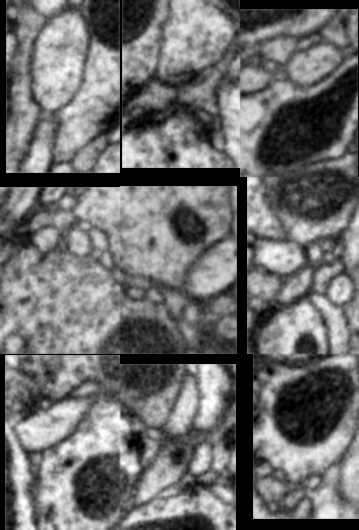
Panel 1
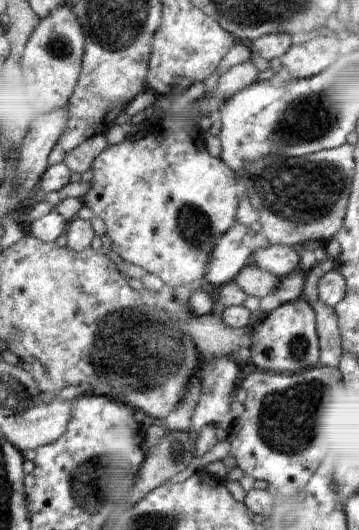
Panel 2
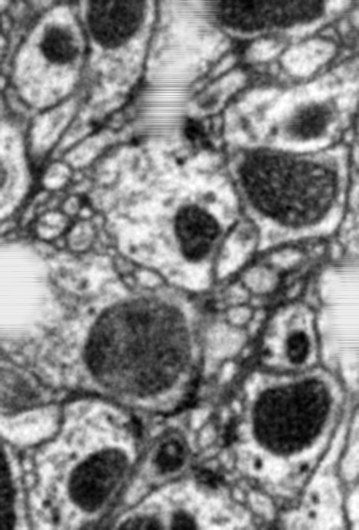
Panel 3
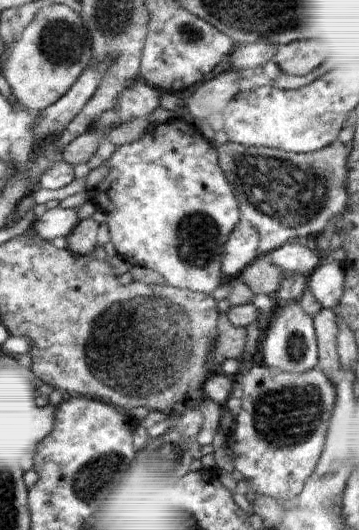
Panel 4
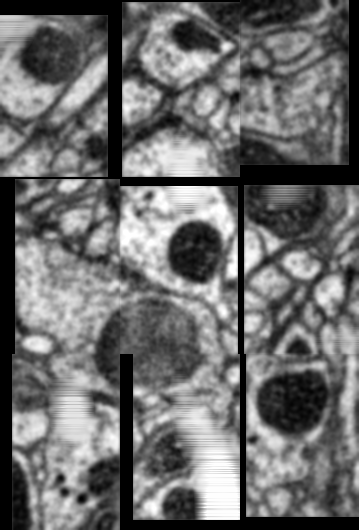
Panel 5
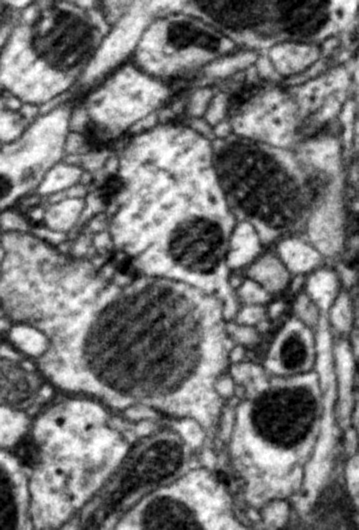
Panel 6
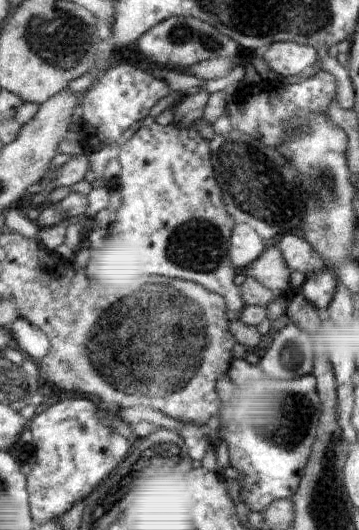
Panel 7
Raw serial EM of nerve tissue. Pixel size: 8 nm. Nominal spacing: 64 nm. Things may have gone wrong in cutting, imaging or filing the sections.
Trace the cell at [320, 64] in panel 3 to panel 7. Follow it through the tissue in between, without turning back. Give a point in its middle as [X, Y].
[286, 59]

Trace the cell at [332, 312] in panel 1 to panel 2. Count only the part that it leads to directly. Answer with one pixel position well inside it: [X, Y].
[330, 340]

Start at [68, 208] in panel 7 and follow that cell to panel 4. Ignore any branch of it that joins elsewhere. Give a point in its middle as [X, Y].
[60, 222]

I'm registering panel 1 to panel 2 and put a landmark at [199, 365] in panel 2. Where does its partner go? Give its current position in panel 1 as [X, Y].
[195, 375]

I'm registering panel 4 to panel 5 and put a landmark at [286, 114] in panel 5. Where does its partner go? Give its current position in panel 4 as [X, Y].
[296, 126]

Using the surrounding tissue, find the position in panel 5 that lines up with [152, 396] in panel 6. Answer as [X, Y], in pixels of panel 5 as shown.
[165, 385]

